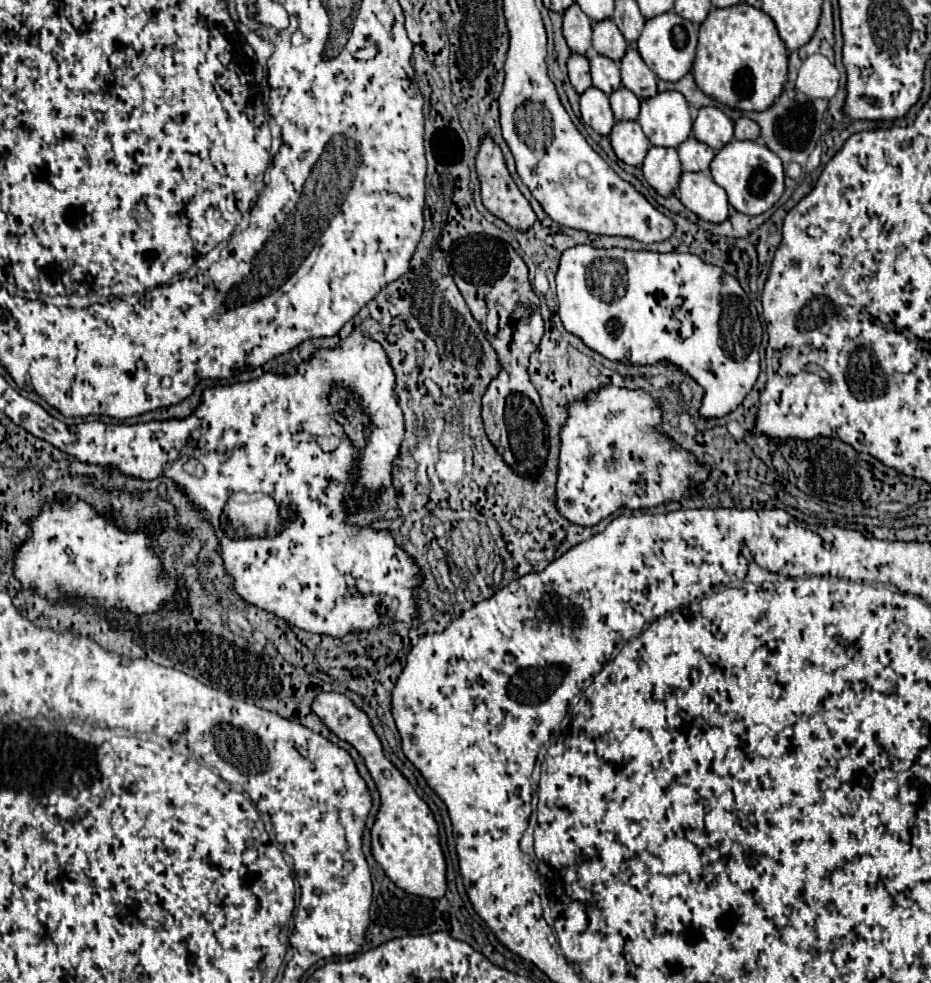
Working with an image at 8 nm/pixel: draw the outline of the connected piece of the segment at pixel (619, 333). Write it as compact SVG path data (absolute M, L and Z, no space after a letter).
M574 245L560 257L556 293L560 303L558 315L566 331L578 335L590 349L624 363L646 365L670 361L694 377L706 391L700 407L702 417L724 417L734 411L758 379L762 325L756 311L750 309L750 297L744 293L736 277L728 275L722 267L704 263L698 255Z

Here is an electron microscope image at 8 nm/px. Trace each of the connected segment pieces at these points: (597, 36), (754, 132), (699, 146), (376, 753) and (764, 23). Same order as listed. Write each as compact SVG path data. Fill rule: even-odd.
M602 19L592 25L592 47L596 49L596 53L606 55L614 61L620 61L624 49L628 49L624 35L612 19Z
M740 117L736 123L734 123L734 137L736 139L758 139L758 135L760 135L760 129L758 129L758 125L752 121L752 119L748 119L748 117Z
M692 135L686 141L682 141L676 151L684 171L708 171L708 165L714 157L714 149Z
M318 693L312 711L334 731L348 741L366 761L366 767L380 791L380 811L372 827L372 855L384 867L386 875L404 891L428 899L440 899L446 893L446 859L438 839L438 825L424 799L416 795L408 779L384 755L382 743L374 733L368 715L358 709L342 693Z
M748 3L724 9L714 7L700 25L692 73L696 85L716 101L740 111L768 109L768 105L782 93L786 69L788 49L778 35L776 23L762 9Z

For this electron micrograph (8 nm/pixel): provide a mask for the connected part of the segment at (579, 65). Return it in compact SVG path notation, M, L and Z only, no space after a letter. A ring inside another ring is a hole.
M572 53L568 57L568 77L578 93L584 93L584 89L592 87L590 79L590 69L588 69L588 59L580 53Z

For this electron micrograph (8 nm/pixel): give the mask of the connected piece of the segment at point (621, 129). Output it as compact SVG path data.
M616 121L610 131L610 143L618 159L636 167L642 165L644 153L648 153L650 147L650 141L644 137L638 121Z

